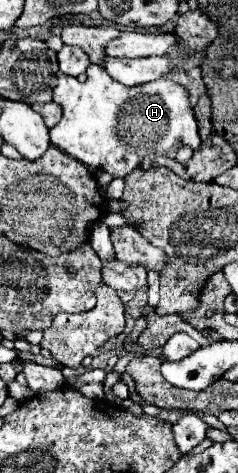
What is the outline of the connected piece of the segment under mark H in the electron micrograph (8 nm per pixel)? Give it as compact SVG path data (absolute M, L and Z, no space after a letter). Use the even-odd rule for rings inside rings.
M90 64L86 82L78 82L76 78L60 72L54 88L54 100L62 106L64 116L50 130L52 144L78 162L100 168L114 178L130 174L138 166L138 160L150 152L170 156L180 146L198 150L202 144L190 104L190 92L174 80L124 86L112 80L104 66Z

